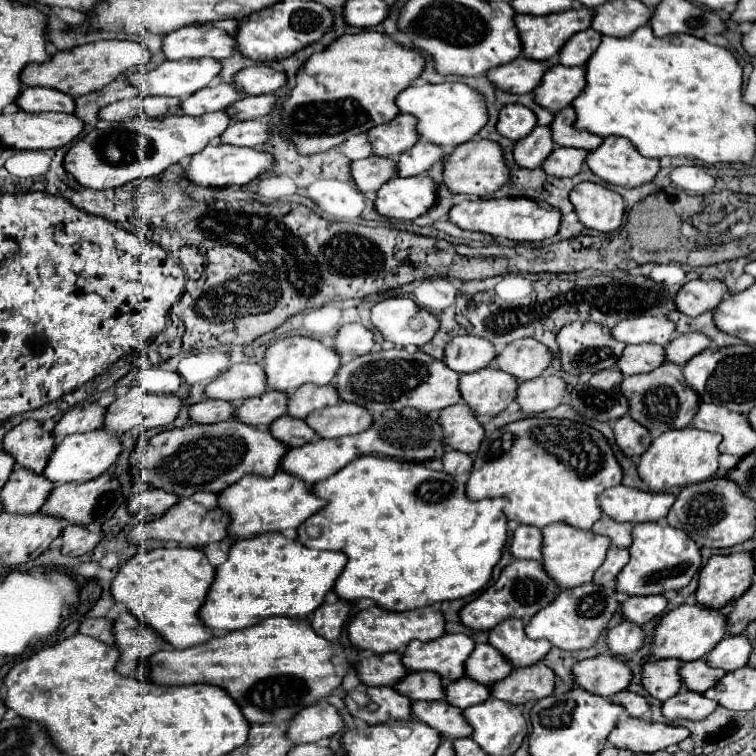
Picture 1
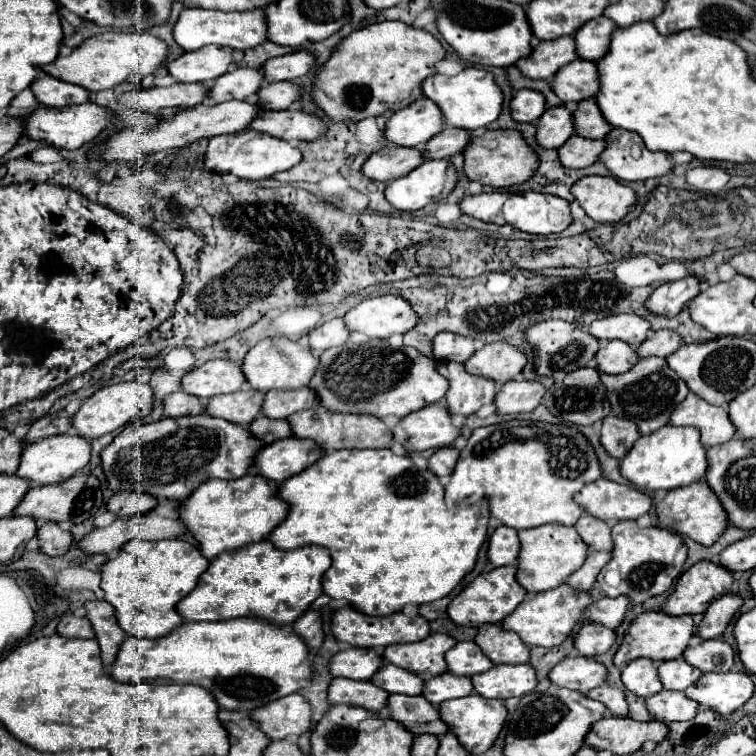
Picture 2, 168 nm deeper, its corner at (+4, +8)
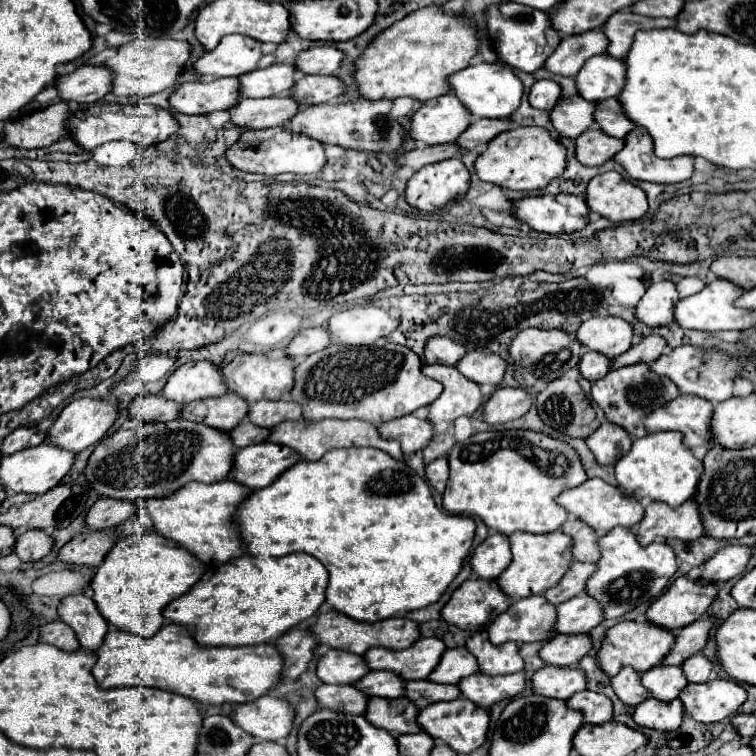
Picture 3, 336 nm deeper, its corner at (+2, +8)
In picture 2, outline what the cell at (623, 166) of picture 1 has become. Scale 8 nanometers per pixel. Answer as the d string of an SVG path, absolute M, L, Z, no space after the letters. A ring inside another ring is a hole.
M611 129L611 133L605 137L605 143L607 143L607 147L599 155L599 159L621 181L641 181L641 179L649 179L649 177L661 177L673 167L673 163L669 161L667 153L653 153L653 151L649 151L645 147L643 139L637 133L633 133L633 131Z

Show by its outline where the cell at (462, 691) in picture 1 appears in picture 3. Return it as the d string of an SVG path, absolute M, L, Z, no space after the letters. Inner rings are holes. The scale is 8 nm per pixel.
M427 679L423 681L411 681L405 683L405 699L411 699L419 709L437 703L437 701L451 701L459 697L459 687L457 685L441 685L441 683L431 683Z

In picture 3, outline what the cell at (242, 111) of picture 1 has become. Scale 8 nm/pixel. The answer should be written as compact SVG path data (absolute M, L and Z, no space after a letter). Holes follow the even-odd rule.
M305 75L299 79L299 83L295 83L295 91L291 91L291 95L301 105L319 105L335 101L345 91L347 85L335 75Z

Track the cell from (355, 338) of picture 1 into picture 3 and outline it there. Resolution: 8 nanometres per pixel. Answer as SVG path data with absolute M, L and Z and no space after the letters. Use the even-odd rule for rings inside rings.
M311 327L311 329L301 329L291 343L285 347L285 355L291 357L293 361L301 361L309 357L311 353L317 353L325 349L331 343L327 329L325 327Z

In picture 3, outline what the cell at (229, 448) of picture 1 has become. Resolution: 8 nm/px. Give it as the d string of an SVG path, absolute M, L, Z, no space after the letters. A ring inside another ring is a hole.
M185 419L119 429L97 443L83 475L101 497L123 501L165 497L189 481L215 483L229 477L235 451L229 441L227 433L203 427L201 423L187 423Z

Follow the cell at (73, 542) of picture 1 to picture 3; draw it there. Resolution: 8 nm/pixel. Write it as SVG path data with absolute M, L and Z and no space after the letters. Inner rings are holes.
M29 529L21 535L17 535L13 553L21 559L21 561L39 561L41 557L45 557L53 547L53 539L39 531L39 529Z

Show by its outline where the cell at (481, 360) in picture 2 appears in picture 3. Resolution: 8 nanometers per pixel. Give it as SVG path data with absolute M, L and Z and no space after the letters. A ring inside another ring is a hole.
M469 351L457 361L455 369L475 383L499 385L505 373L505 361L489 351Z

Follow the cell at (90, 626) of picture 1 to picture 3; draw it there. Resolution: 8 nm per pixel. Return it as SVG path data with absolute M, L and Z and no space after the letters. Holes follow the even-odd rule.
M51 621L39 627L39 641L41 643L49 643L61 651L75 651L79 649L79 641L75 639L75 633L71 633L71 629L67 625L63 625L63 621Z

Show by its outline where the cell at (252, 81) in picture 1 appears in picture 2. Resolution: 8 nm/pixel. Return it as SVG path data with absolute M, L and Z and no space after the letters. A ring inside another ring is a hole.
M295 51L295 53L283 55L283 57L269 59L267 63L263 63L261 71L263 71L263 77L267 83L289 81L289 79L305 75L313 67L313 63L315 63L315 59L311 53Z

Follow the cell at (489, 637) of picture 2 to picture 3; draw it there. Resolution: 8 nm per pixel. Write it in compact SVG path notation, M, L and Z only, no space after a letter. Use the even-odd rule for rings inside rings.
M479 631L467 639L465 647L469 649L469 653L475 655L475 659L479 663L479 673L483 673L483 675L495 677L495 675L523 671L523 659L519 657L517 643L493 645L493 643L489 643L487 633Z

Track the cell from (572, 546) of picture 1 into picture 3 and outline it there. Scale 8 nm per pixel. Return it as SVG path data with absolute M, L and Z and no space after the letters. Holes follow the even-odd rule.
M553 531L551 535L527 535L527 533L515 533L509 537L511 545L511 563L509 567L497 577L499 587L511 597L511 599L523 599L531 595L543 595L549 587L555 587L555 581L559 581L571 559L571 539L563 535L561 531Z

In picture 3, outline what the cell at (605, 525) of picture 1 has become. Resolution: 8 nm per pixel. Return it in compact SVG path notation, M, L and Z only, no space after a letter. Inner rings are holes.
M567 519L563 523L561 531L573 539L571 553L573 553L575 561L597 563L597 559L599 559L599 547L595 547L597 535L595 535L595 531L591 531L591 527L579 523L579 519Z

